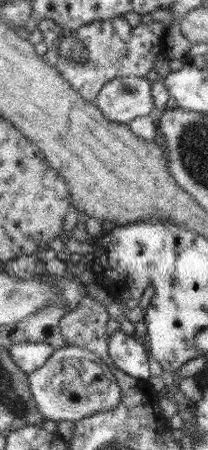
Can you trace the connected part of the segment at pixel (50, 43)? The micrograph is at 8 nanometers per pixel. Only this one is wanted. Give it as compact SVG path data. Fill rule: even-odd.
M112 17L111 19L92 20L92 23L82 25L76 31L76 39L87 48L89 62L85 65L69 61L62 56L58 49L58 39L62 37L62 29L51 19L37 19L37 28L41 30L43 40L47 46L45 61L57 69L57 73L71 88L86 101L95 102L99 91L105 83L119 77L141 77L147 80L147 74L155 66L157 56L167 56L164 37L166 29L160 20L150 24L129 25L124 17Z

